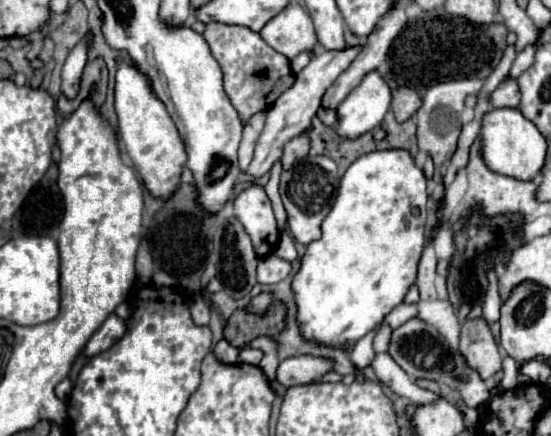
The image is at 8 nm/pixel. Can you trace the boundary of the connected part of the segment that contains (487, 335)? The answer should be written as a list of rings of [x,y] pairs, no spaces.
[[[484,317],[466,319],[460,331],[460,351],[466,357],[466,363],[476,369],[482,379],[492,379],[502,367],[498,343]]]

